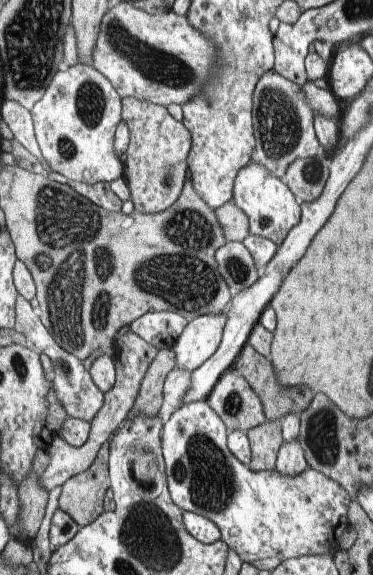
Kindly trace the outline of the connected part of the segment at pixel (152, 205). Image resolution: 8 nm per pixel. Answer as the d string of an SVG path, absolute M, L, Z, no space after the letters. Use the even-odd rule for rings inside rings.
M126 98L122 120L130 130L130 140L124 154L126 174L134 210L140 214L161 213L178 200L188 173L188 152L192 139L190 131L182 121L175 120L166 106L146 99Z

